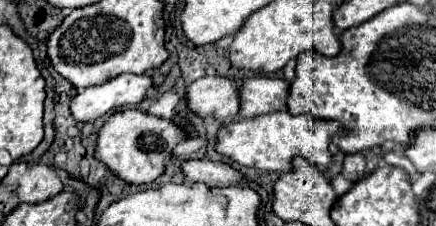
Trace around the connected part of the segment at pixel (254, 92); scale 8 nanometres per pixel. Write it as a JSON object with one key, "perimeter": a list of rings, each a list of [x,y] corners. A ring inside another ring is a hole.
{"perimeter":[[[276,77],[240,79],[240,117],[256,117],[270,111],[284,111],[290,83]]]}

